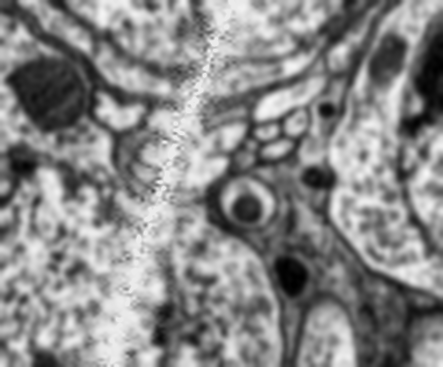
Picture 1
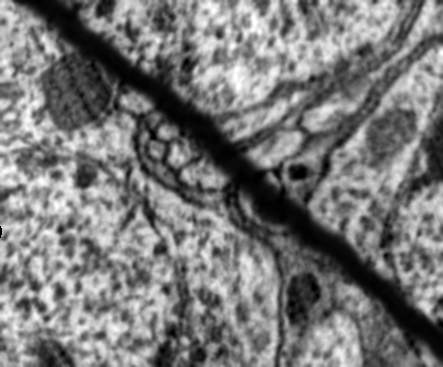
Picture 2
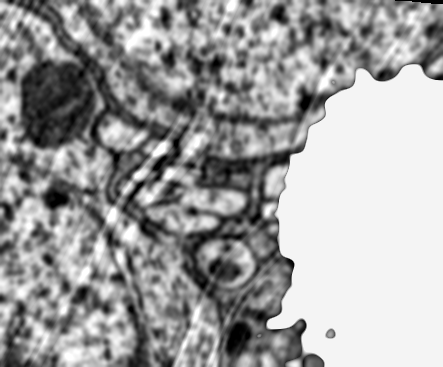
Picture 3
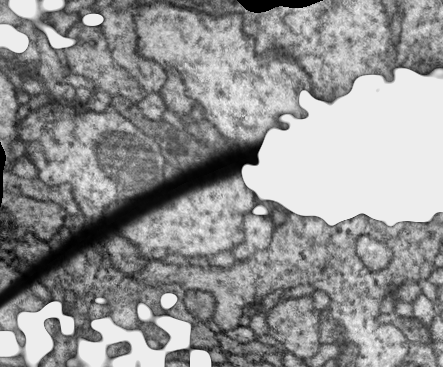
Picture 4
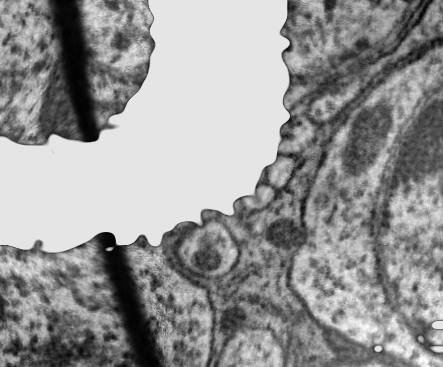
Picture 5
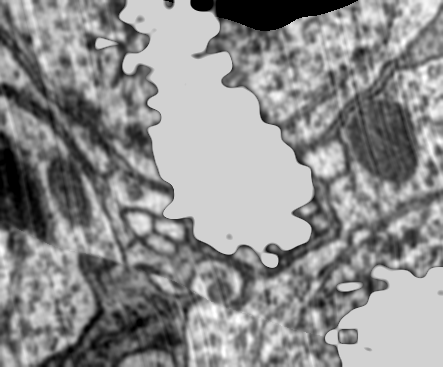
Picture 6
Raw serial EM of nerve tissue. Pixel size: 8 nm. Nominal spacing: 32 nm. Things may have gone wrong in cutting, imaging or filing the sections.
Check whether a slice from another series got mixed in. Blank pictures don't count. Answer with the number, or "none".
4

